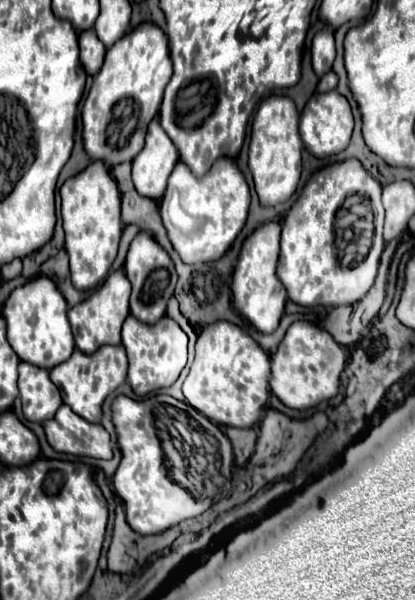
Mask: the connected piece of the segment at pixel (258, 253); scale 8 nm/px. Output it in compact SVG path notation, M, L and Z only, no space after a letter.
M270 221L254 229L252 235L246 237L234 275L232 275L232 303L234 307L262 333L276 331L280 317L286 305L286 289L276 277L276 261L278 261L278 241L280 241L280 223Z

